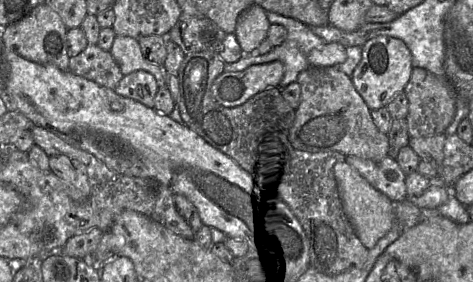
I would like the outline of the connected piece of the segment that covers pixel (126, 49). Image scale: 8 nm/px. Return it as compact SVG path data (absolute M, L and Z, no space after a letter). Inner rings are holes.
M116 36L110 53L120 67L123 75L142 70L152 74L159 87L166 86L167 71L163 66L148 61L142 54L137 39L126 36Z

